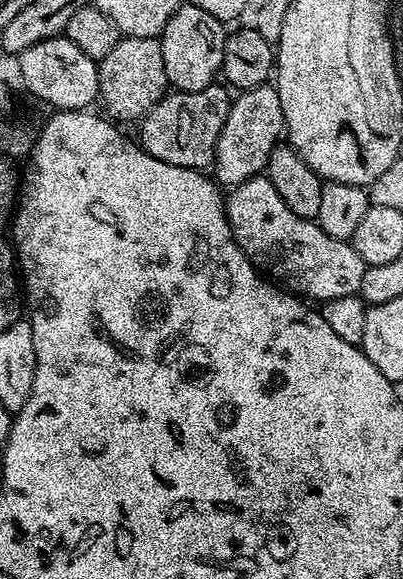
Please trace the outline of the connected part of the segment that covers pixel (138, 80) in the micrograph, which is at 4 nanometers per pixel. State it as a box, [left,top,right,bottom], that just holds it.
[98,36,169,122]

